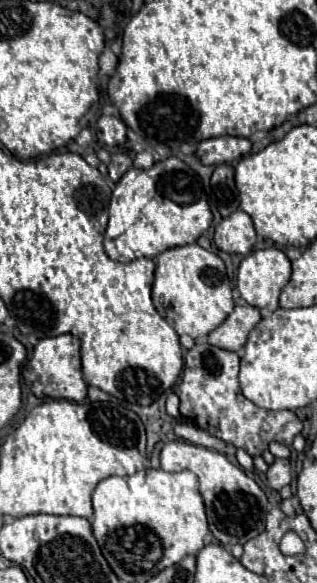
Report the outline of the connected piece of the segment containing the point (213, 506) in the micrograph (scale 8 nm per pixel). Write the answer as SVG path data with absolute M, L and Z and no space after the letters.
M174 440L174 442L164 444L160 452L160 464L164 472L190 470L198 476L200 492L202 492L208 522L210 522L210 532L222 546L246 544L248 540L264 532L264 520L268 512L266 494L250 476L244 474L240 466L232 464L224 454L212 452L204 446L196 446L190 442Z

